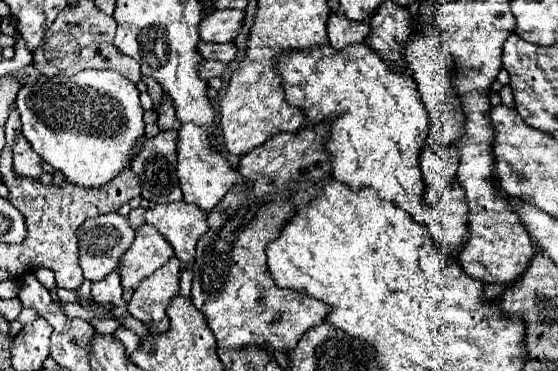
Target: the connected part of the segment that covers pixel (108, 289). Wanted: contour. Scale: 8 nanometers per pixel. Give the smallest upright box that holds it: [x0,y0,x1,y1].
[91,271,127,319]

